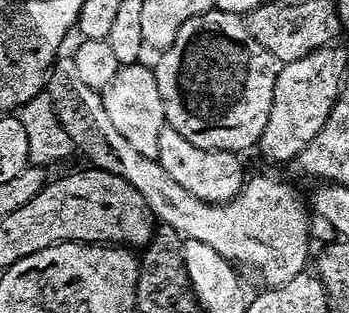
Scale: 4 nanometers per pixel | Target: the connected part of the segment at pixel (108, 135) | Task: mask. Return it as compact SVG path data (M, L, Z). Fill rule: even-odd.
M74 57L55 59L47 76L45 94L55 105L54 121L65 128L71 137L72 147L78 152L80 150L94 169L120 174L134 190L141 192L152 215L162 225L173 228L184 239L197 239L209 244L231 261L242 264L252 255L252 260L262 270L264 283L270 287L288 283L304 273L309 258L311 214L304 197L302 200L289 183L259 174L256 178L248 177L239 194L229 201L205 201L189 192L189 188L177 184L177 180L161 168L158 158L141 156L141 152L137 152L137 148L121 136L121 131L113 124L105 108L102 93L85 84ZM247 240L258 245L256 252L254 244ZM267 251L271 258L267 258Z

